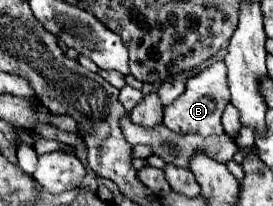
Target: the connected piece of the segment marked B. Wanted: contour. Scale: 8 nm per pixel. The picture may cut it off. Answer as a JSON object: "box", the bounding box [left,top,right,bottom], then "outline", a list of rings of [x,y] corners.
{"box":[163,61,231,135],"outline":[[[223,61],[211,63],[207,69],[199,71],[187,81],[187,89],[181,99],[175,99],[165,107],[163,123],[177,133],[197,133],[197,135],[221,135],[221,113],[231,101],[231,91],[227,85],[227,67]]]}

